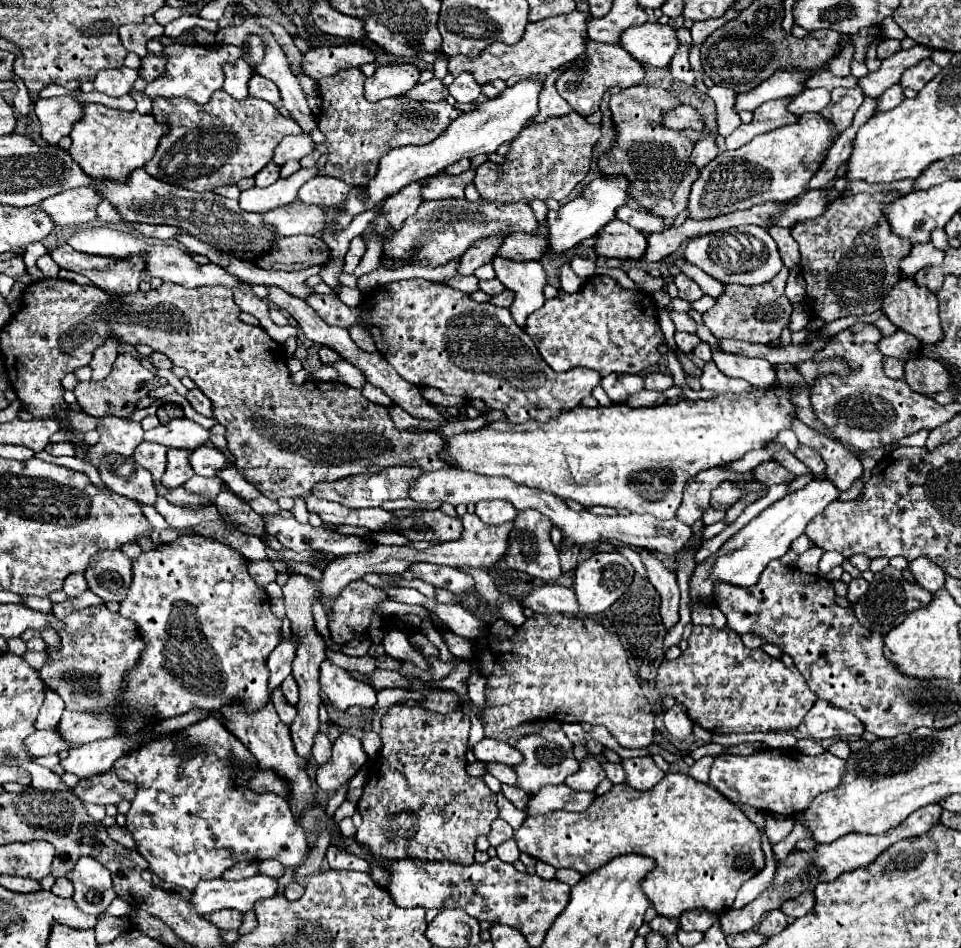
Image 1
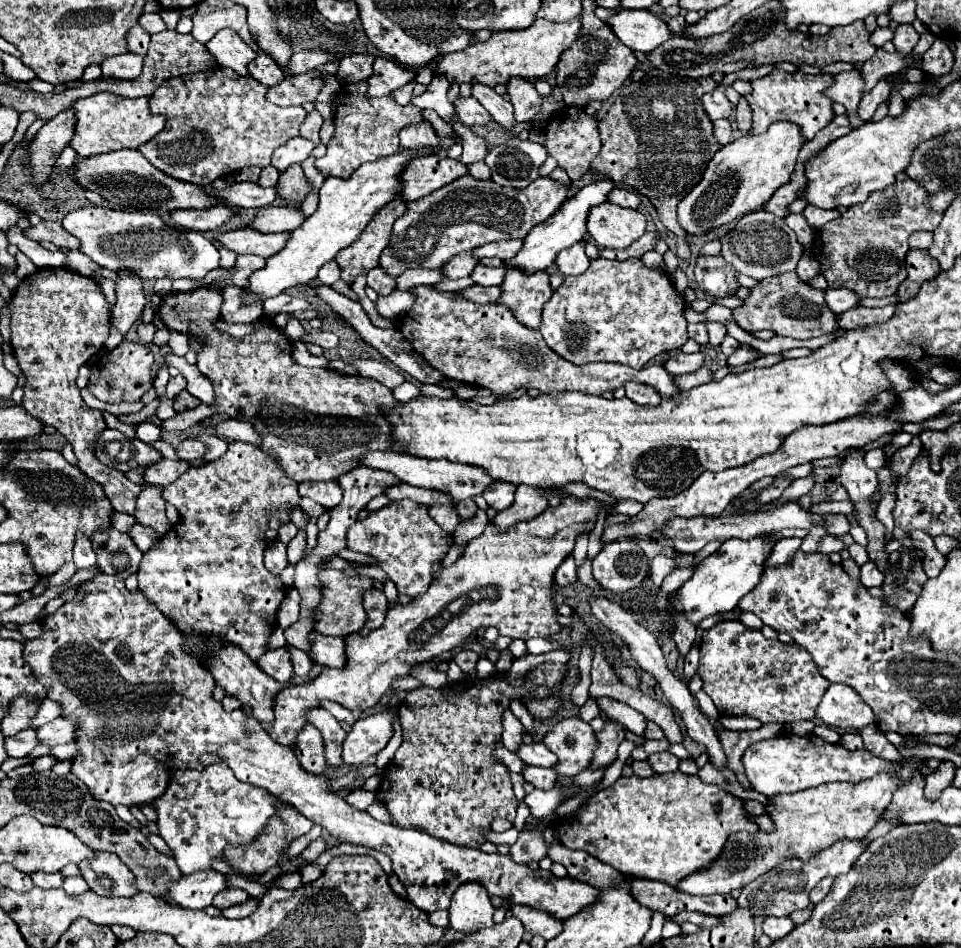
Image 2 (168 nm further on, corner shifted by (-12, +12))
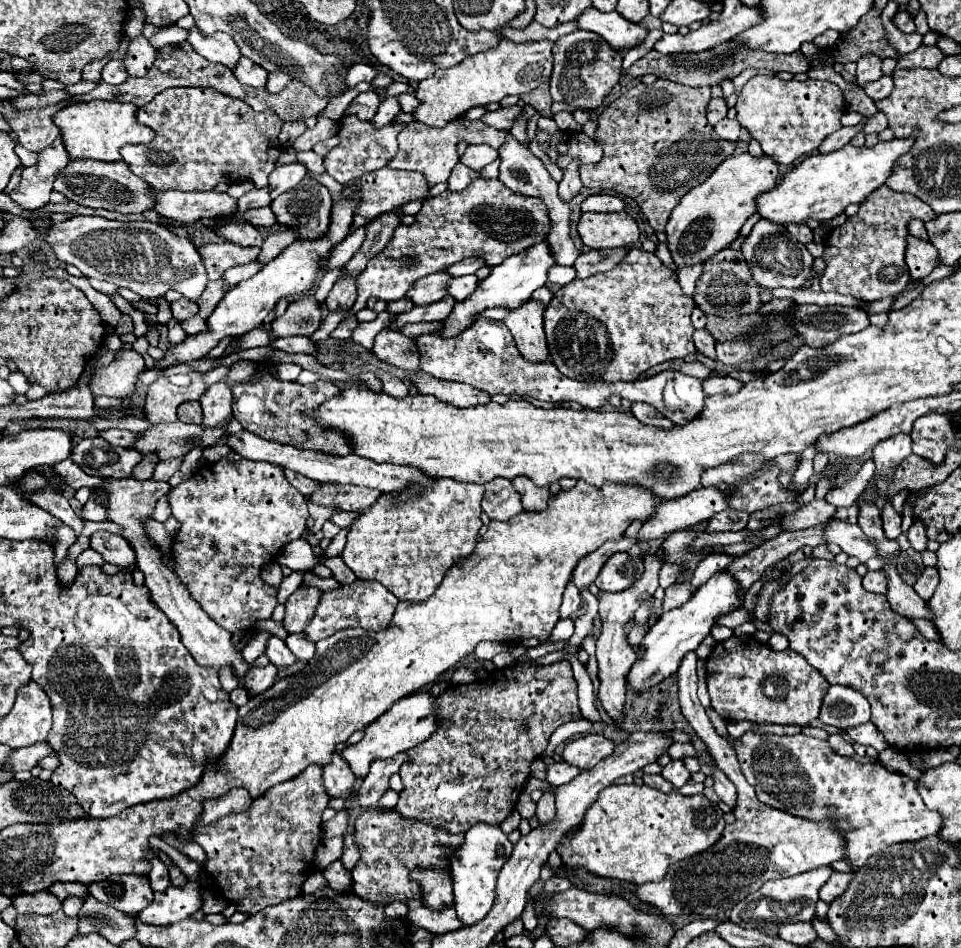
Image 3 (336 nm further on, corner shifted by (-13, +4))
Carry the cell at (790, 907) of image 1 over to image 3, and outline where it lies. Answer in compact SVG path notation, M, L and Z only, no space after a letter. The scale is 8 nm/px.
M833 872L833 878L829 878L829 882L825 882L825 886L821 888L819 898L825 900L827 904L831 904L837 896L841 896L847 890L851 880L853 880L853 872L847 872L847 874L845 872Z

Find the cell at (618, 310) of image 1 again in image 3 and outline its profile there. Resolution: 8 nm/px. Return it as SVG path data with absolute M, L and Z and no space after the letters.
M629 248L617 268L597 272L585 280L573 280L559 288L545 310L545 334L549 346L549 360L561 374L585 382L627 382L641 372L667 360L695 354L691 310L695 302L681 292L675 270L667 268L653 252Z

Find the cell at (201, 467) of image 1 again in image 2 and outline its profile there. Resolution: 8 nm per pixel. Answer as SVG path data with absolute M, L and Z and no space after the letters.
M188 438L188 440L184 440L184 442L176 448L178 458L184 458L184 460L188 460L188 462L192 462L192 464L194 464L196 460L204 458L206 452L208 452L208 446L206 446L204 442L196 440L196 438Z

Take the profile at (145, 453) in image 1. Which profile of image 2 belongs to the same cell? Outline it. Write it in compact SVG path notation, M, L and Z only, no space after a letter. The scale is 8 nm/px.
M142 422L136 426L136 436L138 440L142 442L148 442L148 444L154 444L154 442L160 442L164 440L164 434L162 434L162 428L152 424L152 422Z

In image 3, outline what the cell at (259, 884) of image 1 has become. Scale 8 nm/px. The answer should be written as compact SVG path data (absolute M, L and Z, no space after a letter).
M187 882L183 888L169 886L163 892L155 892L155 900L137 918L153 926L171 926L189 918L201 906L201 888L197 882Z

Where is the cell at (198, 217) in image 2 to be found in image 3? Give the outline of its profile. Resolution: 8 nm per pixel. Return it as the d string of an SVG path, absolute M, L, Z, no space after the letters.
M253 188L251 192L247 192L245 196L241 196L237 200L237 212L245 212L245 210L251 210L251 208L261 208L261 206L267 206L271 200L269 200L269 190L267 188Z

